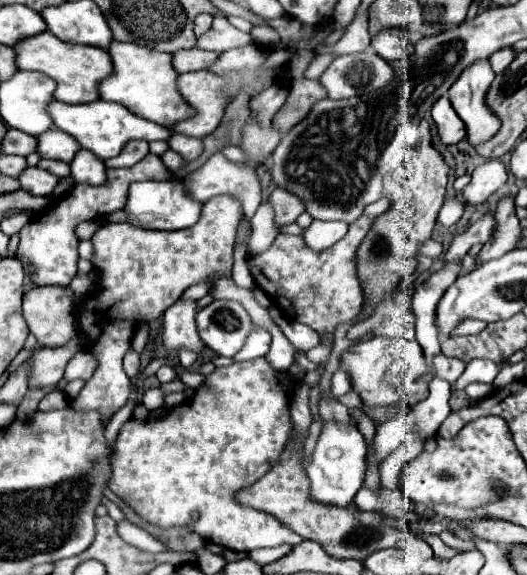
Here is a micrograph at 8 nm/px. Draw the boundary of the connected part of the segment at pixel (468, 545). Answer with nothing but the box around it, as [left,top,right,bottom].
[439,530,476,552]

